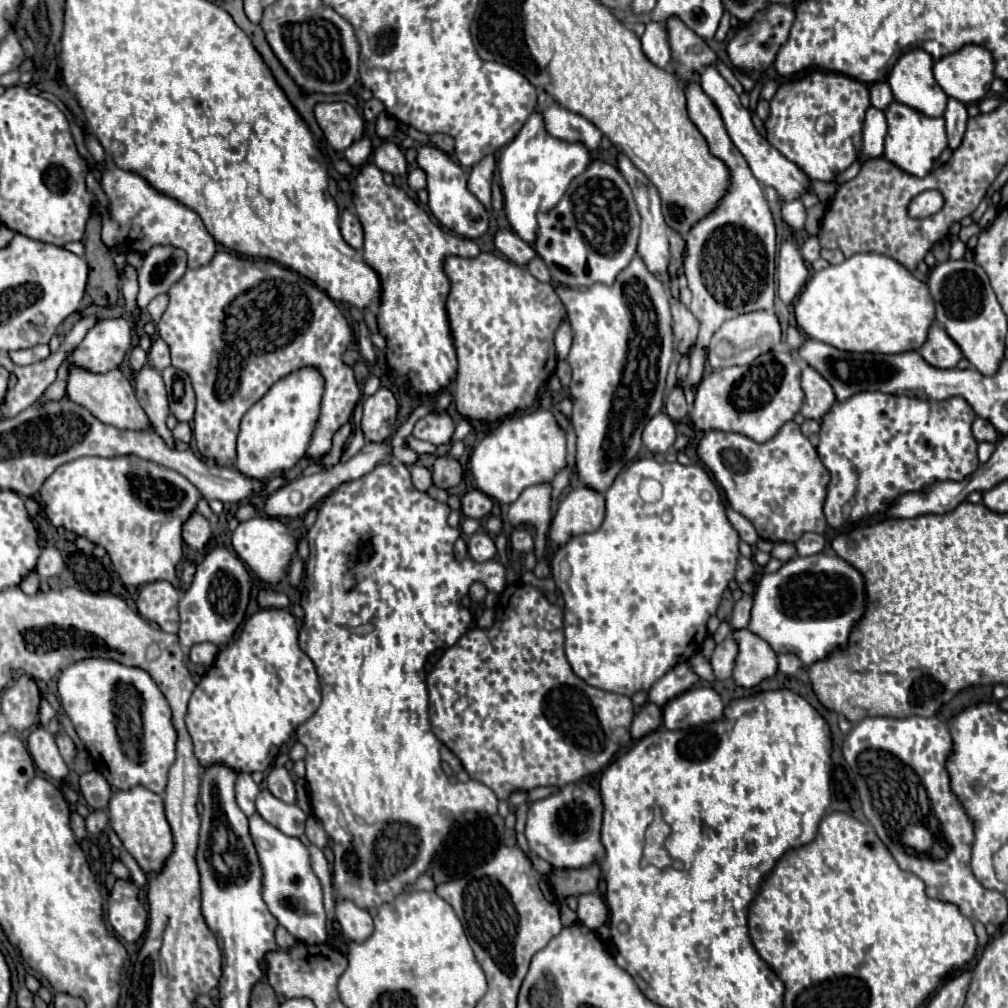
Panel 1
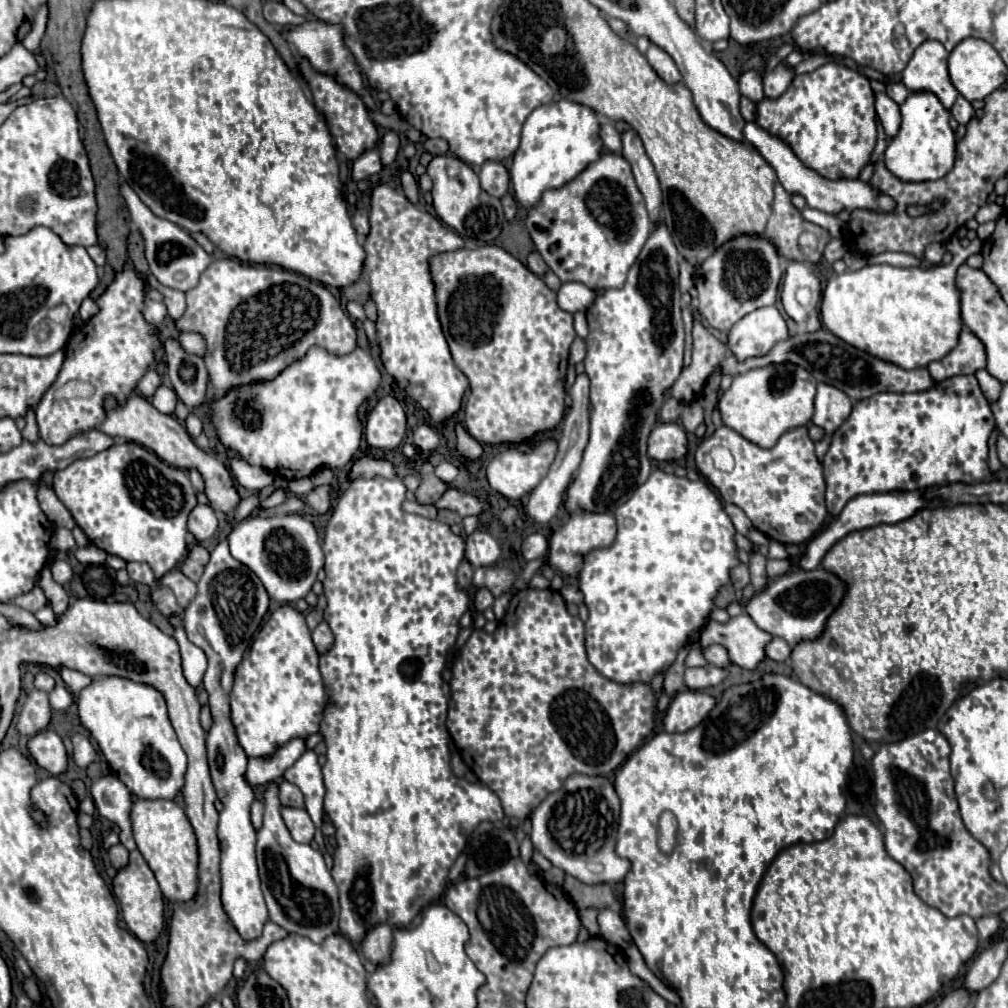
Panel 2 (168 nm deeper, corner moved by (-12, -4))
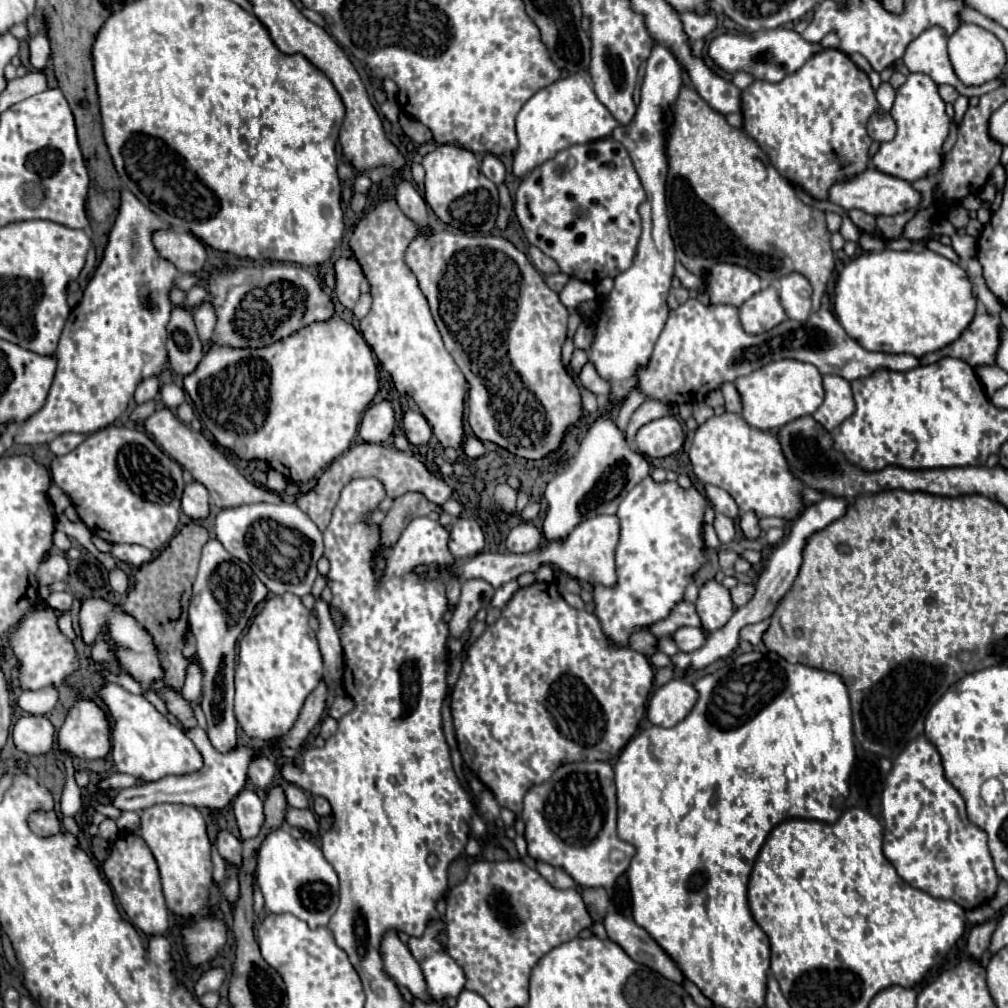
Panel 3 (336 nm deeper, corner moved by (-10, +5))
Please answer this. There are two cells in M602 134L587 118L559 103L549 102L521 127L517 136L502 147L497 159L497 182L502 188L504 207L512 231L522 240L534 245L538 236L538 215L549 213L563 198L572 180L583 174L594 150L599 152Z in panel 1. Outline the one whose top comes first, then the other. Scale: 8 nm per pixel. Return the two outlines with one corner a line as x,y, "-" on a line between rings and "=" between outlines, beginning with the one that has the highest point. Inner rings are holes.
553,101
540,110
540,113
547,132
554,138
563,142
579,143
591,153
595,153
594,150
599,152
604,134
581,114
567,110
=
540,110
521,127
517,136
502,147
497,159
497,182
502,188
504,207
512,231
522,240
534,245
538,236
538,215
549,213
563,198
572,180
583,174
593,156
585,146
554,138
547,132

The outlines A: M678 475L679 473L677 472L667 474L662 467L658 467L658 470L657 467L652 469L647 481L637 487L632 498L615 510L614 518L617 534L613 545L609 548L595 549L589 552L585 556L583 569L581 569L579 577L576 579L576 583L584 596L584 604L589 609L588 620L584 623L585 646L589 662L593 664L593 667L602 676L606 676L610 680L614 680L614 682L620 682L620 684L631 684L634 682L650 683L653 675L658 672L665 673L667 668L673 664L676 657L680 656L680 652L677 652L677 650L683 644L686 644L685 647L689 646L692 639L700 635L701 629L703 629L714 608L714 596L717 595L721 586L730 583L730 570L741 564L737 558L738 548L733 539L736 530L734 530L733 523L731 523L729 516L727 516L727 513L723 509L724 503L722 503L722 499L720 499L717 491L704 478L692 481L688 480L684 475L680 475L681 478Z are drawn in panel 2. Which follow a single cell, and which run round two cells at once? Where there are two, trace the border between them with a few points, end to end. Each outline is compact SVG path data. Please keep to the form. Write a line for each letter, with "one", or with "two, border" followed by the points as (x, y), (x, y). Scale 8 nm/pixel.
A: one

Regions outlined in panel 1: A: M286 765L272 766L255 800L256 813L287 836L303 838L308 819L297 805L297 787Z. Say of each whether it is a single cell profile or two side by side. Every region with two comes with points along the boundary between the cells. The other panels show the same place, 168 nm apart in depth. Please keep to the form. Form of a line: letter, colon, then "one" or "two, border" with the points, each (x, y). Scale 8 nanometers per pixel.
A: two, border (264, 787), (281, 800), (296, 805)

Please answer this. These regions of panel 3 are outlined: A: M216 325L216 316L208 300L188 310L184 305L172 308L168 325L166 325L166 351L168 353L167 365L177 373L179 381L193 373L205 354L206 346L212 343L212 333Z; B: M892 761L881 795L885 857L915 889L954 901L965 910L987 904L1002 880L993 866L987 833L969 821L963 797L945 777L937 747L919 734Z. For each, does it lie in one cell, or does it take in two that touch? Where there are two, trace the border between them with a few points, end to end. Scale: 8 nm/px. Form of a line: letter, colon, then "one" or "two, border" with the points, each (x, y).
A: two, border (192, 310), (191, 314), (197, 336), (206, 345)
B: one

